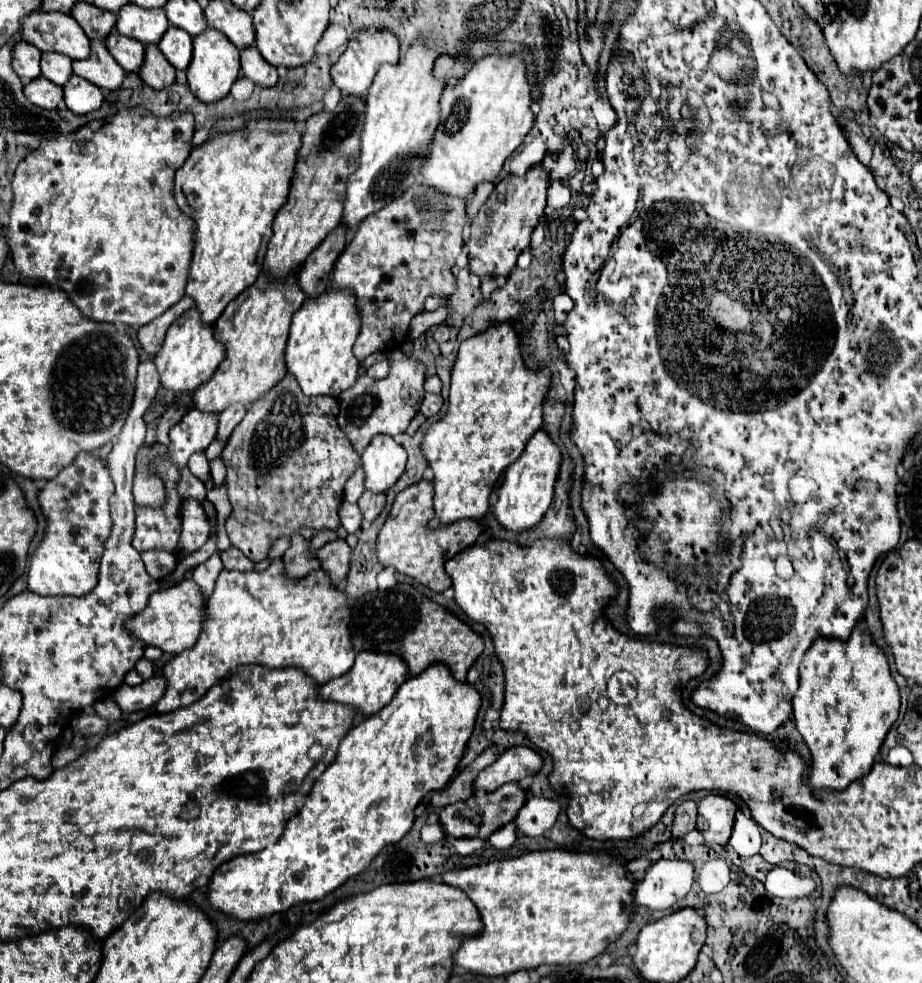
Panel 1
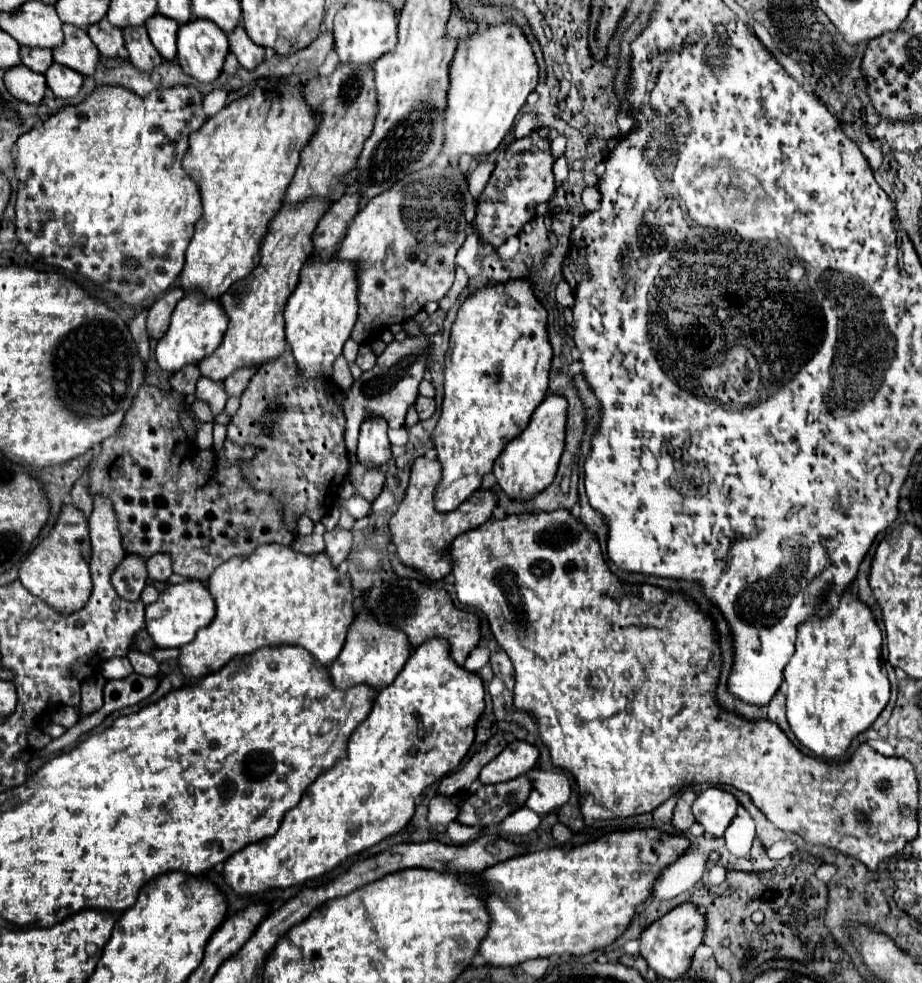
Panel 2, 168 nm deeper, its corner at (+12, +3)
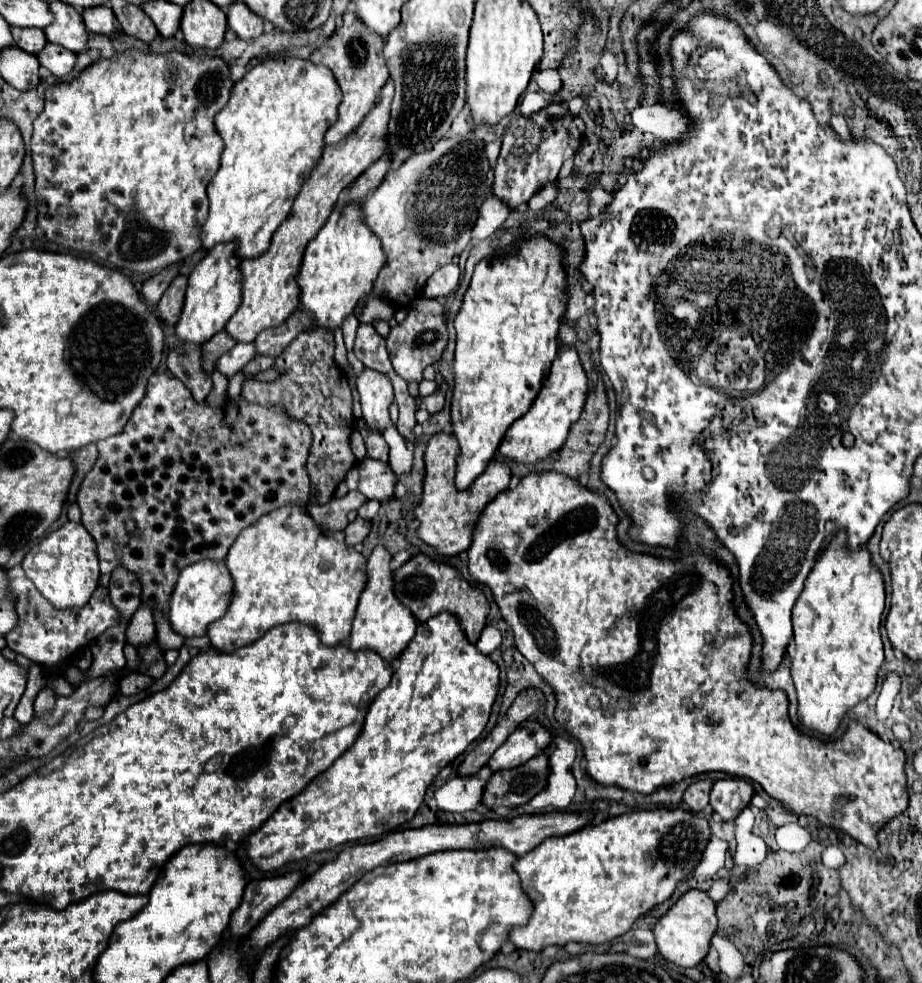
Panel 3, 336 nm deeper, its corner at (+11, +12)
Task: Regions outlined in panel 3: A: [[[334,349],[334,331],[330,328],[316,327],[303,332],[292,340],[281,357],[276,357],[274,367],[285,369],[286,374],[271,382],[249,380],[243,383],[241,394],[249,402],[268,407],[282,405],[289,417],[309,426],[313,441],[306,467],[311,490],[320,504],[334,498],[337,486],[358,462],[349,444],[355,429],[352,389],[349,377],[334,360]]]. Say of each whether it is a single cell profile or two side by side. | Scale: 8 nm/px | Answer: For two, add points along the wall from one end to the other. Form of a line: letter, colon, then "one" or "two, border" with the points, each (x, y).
A: one

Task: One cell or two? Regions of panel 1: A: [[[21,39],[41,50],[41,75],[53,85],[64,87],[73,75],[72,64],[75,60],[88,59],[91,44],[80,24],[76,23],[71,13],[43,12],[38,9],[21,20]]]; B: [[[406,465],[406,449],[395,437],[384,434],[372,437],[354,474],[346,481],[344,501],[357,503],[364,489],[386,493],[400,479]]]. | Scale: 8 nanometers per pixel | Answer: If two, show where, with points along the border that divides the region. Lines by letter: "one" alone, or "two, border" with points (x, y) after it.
A: two, border (42, 52), (49, 50), (59, 51), (73, 60)
B: two, border (361, 461), (364, 471), (363, 483), (365, 488)

